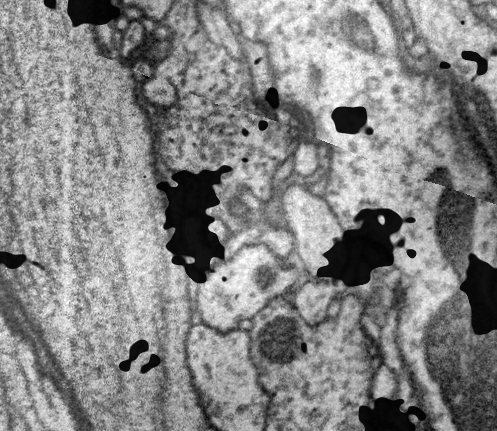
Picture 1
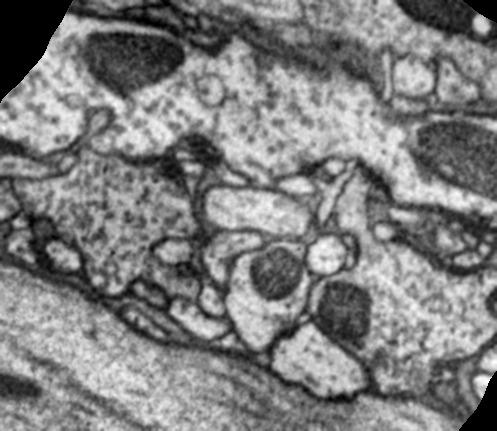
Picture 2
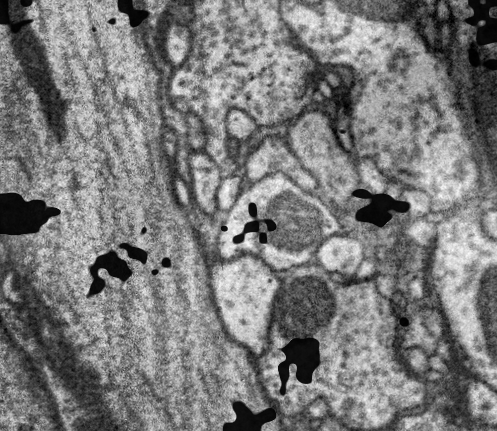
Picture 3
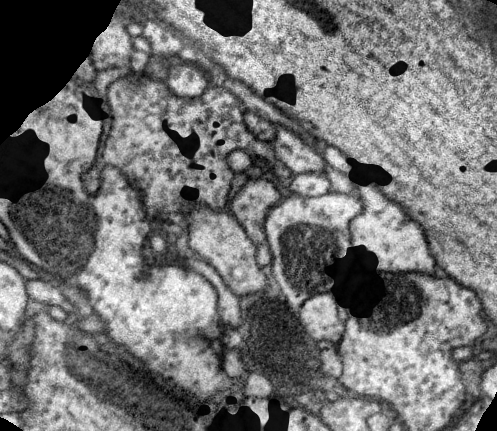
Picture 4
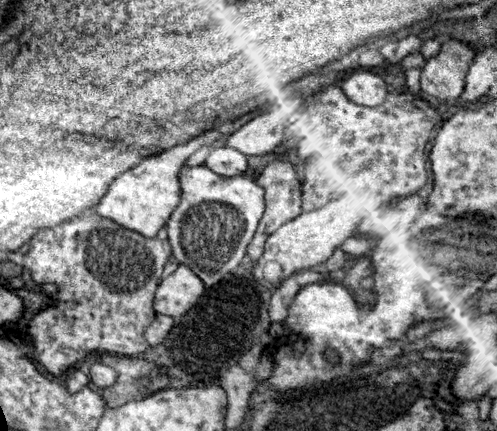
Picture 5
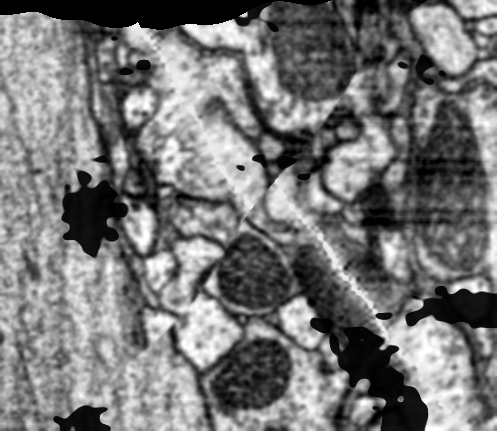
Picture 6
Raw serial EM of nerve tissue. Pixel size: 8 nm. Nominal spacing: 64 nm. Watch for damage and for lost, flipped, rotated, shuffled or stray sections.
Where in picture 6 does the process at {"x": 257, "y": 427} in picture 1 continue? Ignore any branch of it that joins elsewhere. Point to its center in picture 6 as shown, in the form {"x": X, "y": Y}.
{"x": 204, "y": 332}

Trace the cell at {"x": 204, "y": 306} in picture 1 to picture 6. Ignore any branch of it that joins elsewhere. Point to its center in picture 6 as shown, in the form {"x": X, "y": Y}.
{"x": 244, "y": 268}

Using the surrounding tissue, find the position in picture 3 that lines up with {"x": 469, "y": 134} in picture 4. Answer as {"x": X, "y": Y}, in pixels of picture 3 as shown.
{"x": 114, "y": 320}

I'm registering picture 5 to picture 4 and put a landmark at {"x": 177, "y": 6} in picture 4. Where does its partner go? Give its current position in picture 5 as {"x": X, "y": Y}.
{"x": 390, "y": 17}

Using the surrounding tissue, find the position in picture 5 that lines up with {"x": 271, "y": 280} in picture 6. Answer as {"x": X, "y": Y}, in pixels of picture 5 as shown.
{"x": 211, "y": 252}

